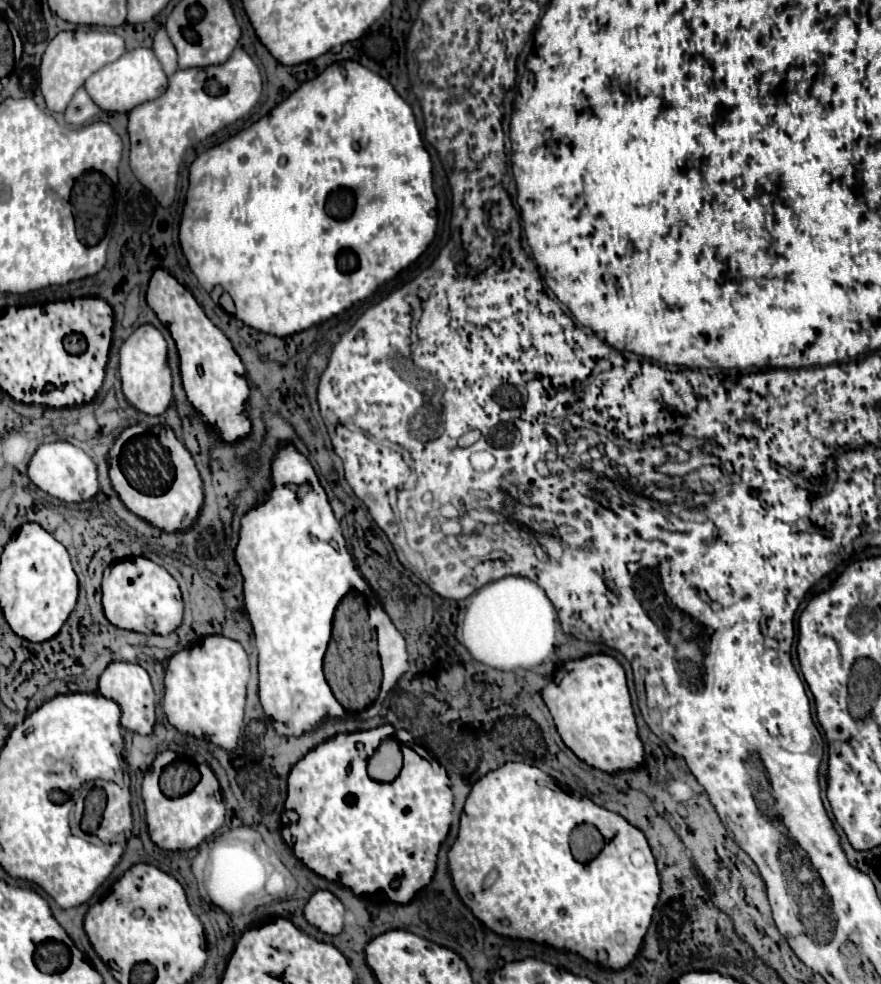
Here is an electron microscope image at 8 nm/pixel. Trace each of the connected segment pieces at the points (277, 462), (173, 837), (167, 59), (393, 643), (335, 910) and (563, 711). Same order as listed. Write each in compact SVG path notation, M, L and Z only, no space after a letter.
M292 443L278 445L270 463L270 479L274 485L272 493L268 493L262 503L256 503L240 521L240 541L234 557L244 577L244 605L252 621L258 647L260 703L276 731L296 737L314 729L326 717L344 717L344 707L326 683L322 659L331 639L336 605L344 593L352 589L351 583L357 583L357 589L367 591L367 599L372 591L346 549L340 523L332 513L326 491L322 489L312 463Z
M168 750L160 753L153 761L152 767L148 769L148 773L144 775L144 783L142 783L142 799L146 805L146 821L148 821L150 839L160 849L166 851L186 851L186 849L198 847L208 835L212 835L216 829L222 827L226 815L218 779L207 764L201 765L200 783L186 795L170 799L160 791L158 777L160 777L162 769L178 758L179 754L174 751Z
M160 29L154 37L154 55L160 61L164 73L170 77L178 67L176 67L176 49L168 37L168 33L164 29Z
M382 605L376 609L376 635L378 635L378 649L382 659L382 691L388 693L394 687L394 681L404 675L408 669L408 653L402 633L394 627Z
M320 889L310 897L304 909L304 917L320 931L328 935L338 935L342 931L344 905L330 891Z
M596 653L596 655L586 655L582 659L572 659L560 665L560 681L558 677L554 681L550 681L544 689L542 689L542 699L546 703L546 707L550 709L550 715L554 719L556 731L560 733L564 745L568 749L572 749L572 753L580 759L584 759L588 765L602 769L602 771L620 771L620 769L634 769L640 763L644 763L644 747L642 741L638 739L636 733L636 719L632 713L632 703L630 703L630 693L628 693L628 685L626 685L626 675L622 665L604 653Z

